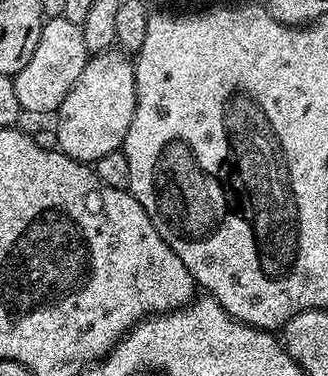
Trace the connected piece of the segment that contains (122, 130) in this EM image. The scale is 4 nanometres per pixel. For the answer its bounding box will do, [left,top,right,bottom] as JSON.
[56,50,136,165]

